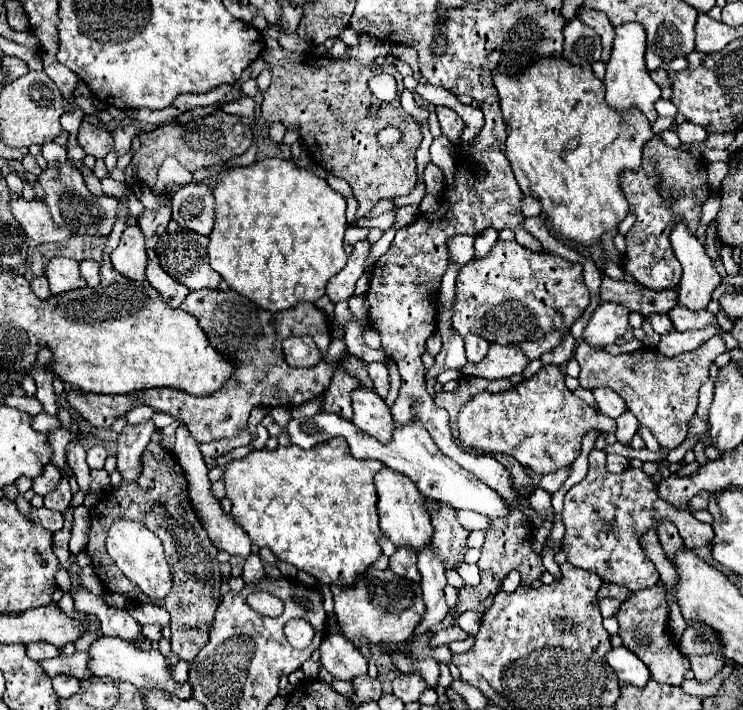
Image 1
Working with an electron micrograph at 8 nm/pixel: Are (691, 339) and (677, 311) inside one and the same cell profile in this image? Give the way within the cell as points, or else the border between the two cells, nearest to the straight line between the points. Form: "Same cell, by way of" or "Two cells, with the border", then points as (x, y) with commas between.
Two cells, with the border (673, 329), (677, 330), (678, 332), (685, 332), (686, 330), (701, 330), (702, 328), (709, 327), (710, 324), (717, 323)

